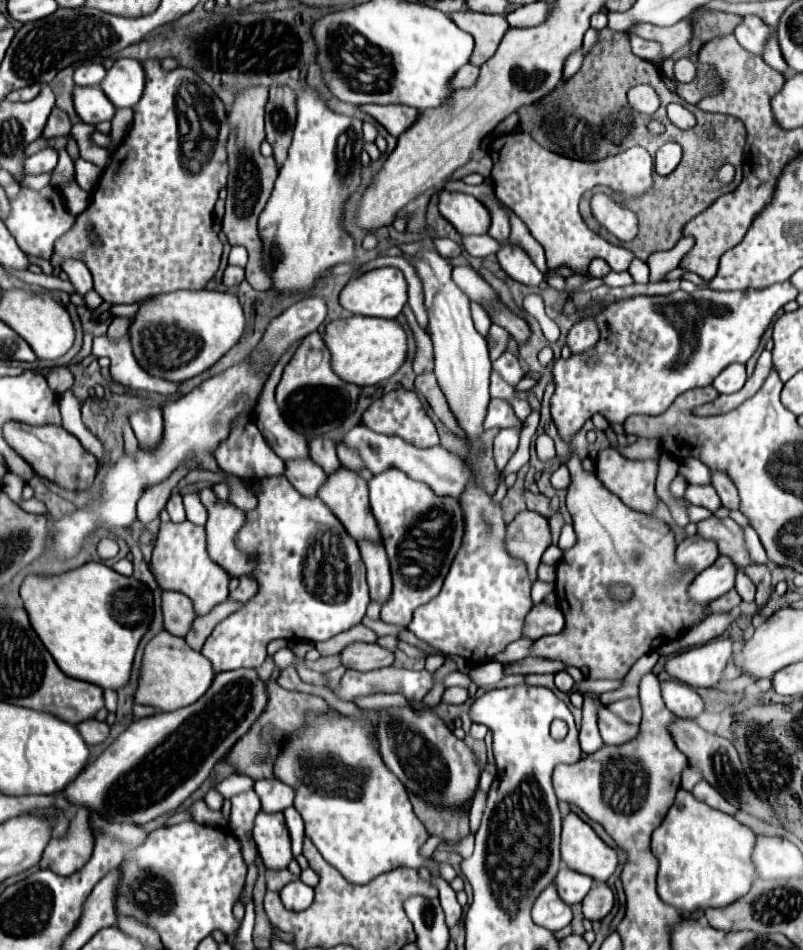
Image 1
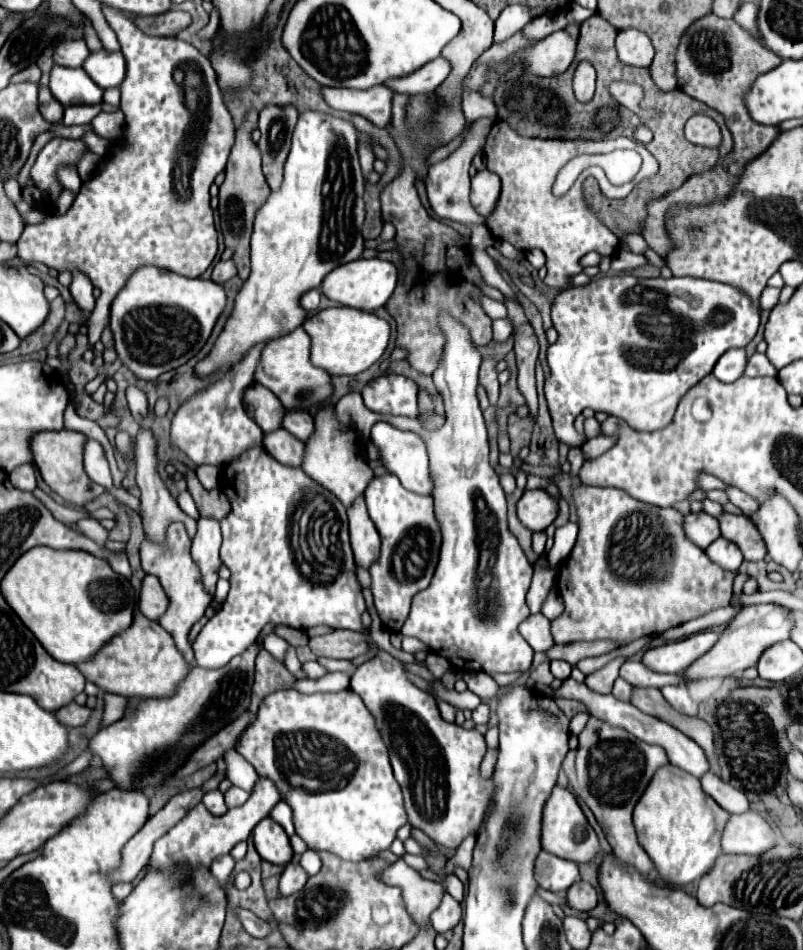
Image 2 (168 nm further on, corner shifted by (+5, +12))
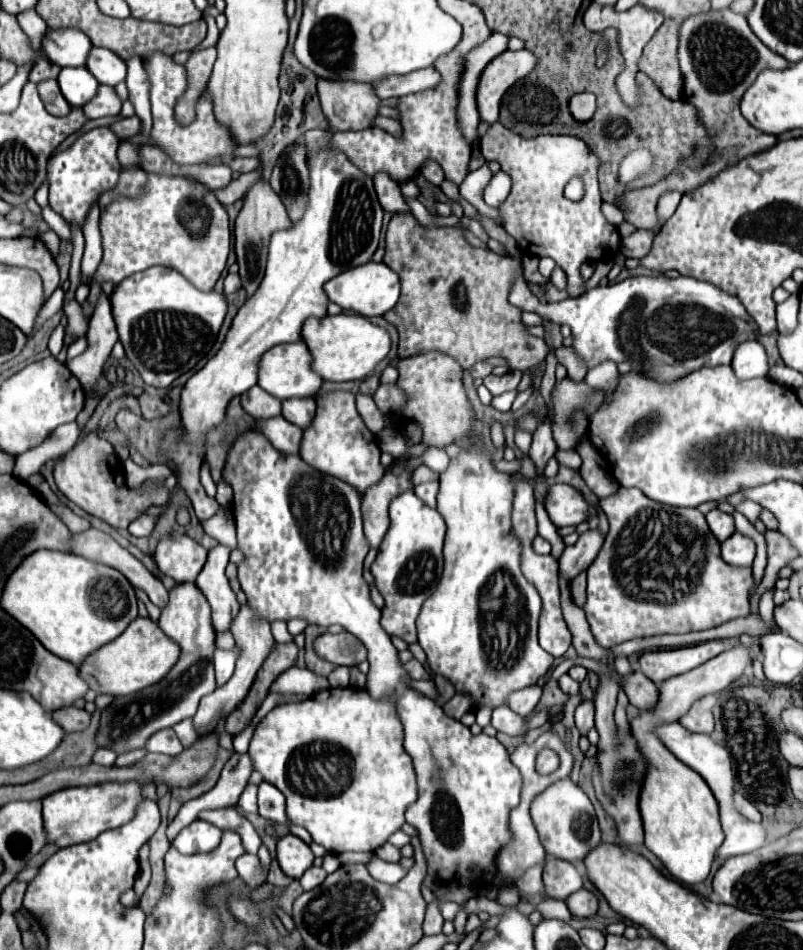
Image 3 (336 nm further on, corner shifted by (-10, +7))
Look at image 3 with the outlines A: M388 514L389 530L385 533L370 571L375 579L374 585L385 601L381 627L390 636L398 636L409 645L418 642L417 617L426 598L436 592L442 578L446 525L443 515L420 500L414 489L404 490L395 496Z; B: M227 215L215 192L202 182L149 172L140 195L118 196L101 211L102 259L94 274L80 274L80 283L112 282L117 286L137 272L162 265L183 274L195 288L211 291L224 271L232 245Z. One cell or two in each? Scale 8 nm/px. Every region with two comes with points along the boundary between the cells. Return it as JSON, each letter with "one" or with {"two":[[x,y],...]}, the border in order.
{"A":"one","B":"one"}

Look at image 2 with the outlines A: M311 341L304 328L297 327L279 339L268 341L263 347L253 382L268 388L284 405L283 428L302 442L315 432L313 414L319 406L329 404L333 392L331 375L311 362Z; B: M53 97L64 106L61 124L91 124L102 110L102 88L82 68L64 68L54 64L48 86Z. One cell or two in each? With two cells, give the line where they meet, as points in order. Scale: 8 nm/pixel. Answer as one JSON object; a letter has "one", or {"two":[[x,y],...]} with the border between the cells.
{"A":{"two":[[285,409],[306,408],[312,414]]},"B":{"two":[[100,104],[77,104],[64,108]]}}

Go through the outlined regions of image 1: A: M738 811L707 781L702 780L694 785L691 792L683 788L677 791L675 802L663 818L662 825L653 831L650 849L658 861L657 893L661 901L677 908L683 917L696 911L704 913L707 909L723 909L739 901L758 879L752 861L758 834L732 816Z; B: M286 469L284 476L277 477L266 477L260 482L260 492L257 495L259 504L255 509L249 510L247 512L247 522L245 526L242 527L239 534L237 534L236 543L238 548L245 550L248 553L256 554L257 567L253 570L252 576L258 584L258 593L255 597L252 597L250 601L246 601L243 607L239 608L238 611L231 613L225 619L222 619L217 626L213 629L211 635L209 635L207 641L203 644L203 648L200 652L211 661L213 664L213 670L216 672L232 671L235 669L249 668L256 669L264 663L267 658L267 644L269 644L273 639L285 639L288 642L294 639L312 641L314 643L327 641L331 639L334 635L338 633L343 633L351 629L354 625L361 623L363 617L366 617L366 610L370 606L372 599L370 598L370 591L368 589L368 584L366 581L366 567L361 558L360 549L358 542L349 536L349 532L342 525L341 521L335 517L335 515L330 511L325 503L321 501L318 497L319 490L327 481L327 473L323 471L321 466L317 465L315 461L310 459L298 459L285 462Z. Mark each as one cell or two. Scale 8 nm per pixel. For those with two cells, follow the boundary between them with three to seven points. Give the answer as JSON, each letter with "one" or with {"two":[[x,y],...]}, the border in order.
{"A":{"two":[[691,792],[697,799],[731,815]]},"B":{"two":[[283,476],[305,496],[317,497]]}}

